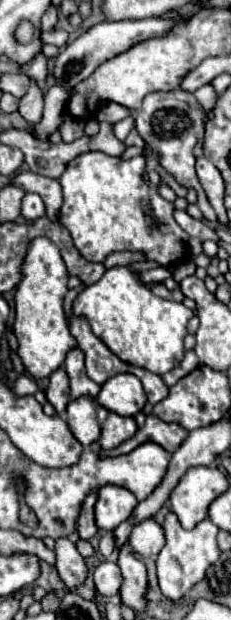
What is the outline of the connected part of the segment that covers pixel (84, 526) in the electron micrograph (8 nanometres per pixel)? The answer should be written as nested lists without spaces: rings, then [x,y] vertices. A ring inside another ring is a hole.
[[[89,495],[89,497],[83,501],[83,507],[81,507],[77,533],[79,533],[79,539],[83,539],[83,541],[91,539],[91,537],[97,533],[95,515],[93,515],[93,505],[95,505],[95,501],[97,501],[97,495]]]

